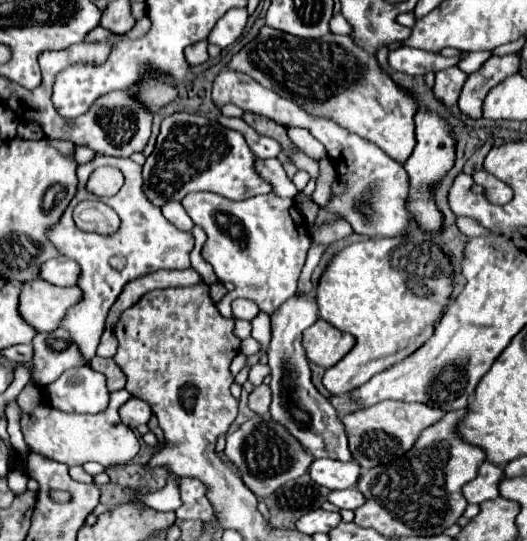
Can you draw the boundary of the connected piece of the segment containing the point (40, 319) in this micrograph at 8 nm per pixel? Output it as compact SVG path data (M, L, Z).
M28 280L22 284L18 310L36 332L52 332L80 296L82 292L78 286L62 288L44 280Z

